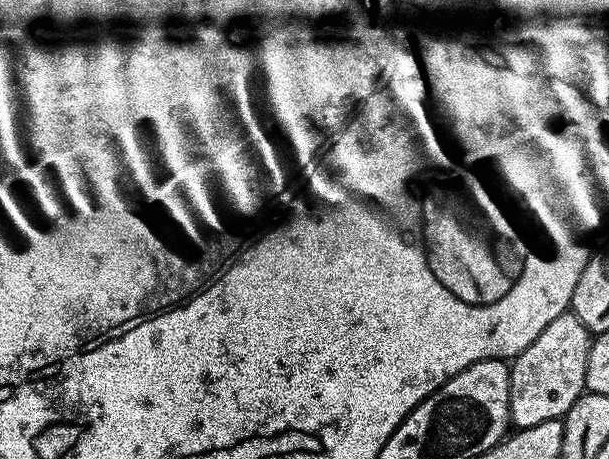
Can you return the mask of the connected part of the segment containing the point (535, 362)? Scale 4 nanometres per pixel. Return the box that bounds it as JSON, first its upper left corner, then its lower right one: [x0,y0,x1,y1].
[509,312,592,429]

